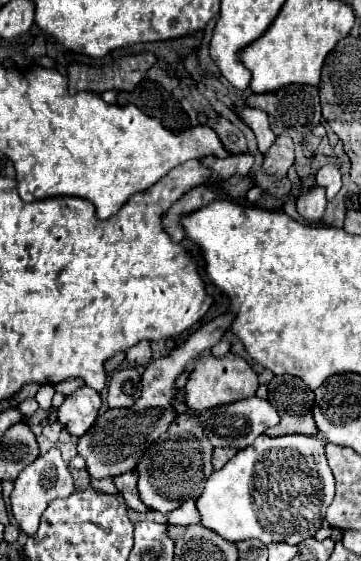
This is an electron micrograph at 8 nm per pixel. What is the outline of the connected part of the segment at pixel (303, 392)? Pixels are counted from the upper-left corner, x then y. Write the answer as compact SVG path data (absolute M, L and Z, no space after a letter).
M273 377L269 387L269 403L279 411L281 423L267 429L269 437L279 435L317 435L313 421L313 391L297 377Z

